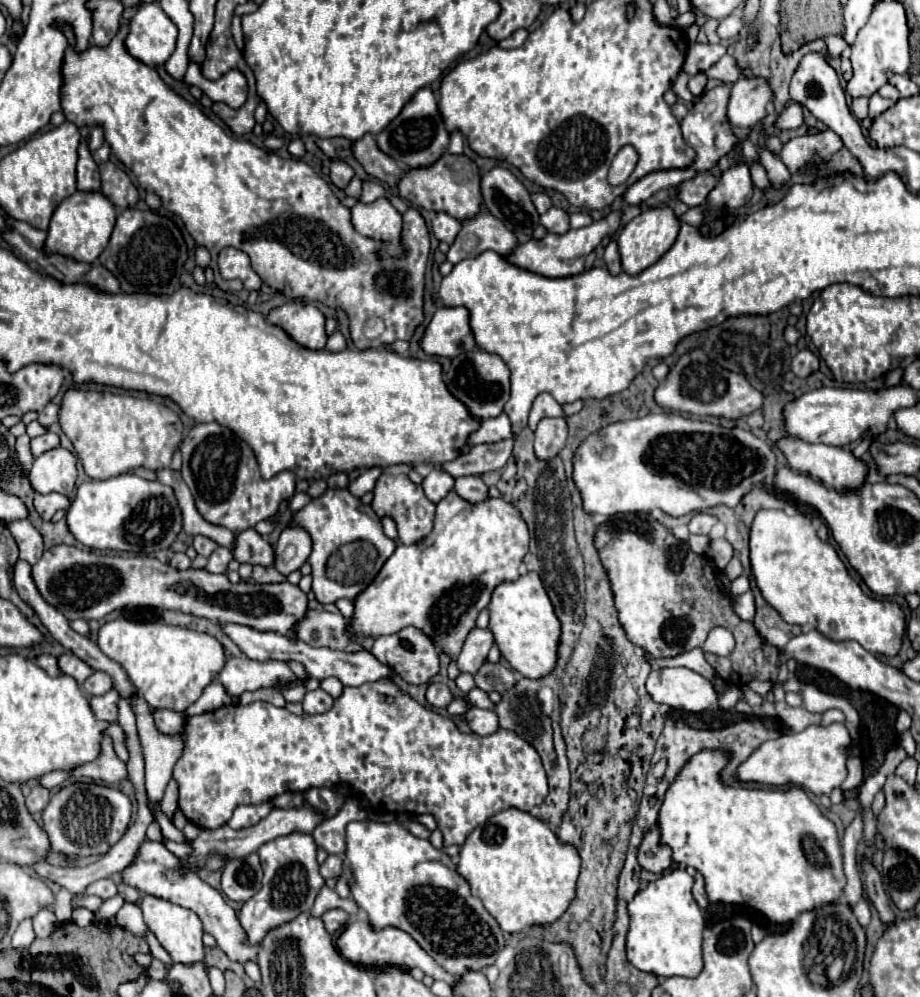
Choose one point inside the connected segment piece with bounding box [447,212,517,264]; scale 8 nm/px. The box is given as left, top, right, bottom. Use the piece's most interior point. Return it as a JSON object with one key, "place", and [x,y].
{"place":[482,232]}

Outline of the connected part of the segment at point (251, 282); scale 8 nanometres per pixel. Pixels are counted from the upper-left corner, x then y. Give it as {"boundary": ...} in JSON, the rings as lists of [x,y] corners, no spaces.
{"boundary":[[[225,248],[218,256],[218,268],[225,280],[239,278],[245,290],[261,290],[261,278],[253,272],[249,256],[237,248]]]}

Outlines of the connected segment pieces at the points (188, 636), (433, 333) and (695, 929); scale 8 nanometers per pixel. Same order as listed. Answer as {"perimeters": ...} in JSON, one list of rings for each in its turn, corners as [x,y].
{"perimeters":[[[[119,618],[107,622],[99,630],[97,644],[103,654],[125,668],[129,680],[151,708],[169,708],[175,712],[185,712],[201,696],[201,690],[205,690],[209,682],[217,680],[217,674],[221,672],[221,666],[225,666],[227,658],[227,650],[217,638],[169,626],[161,620],[139,624]]],[[[439,306],[425,330],[421,346],[427,354],[449,358],[473,350],[477,344],[469,326],[469,310],[463,306]]],[[[675,868],[647,888],[639,890],[627,904],[631,926],[627,932],[627,958],[643,972],[653,976],[687,976],[695,978],[703,970],[701,956],[701,934],[705,928],[701,910],[691,896],[693,878],[683,870]]]]}

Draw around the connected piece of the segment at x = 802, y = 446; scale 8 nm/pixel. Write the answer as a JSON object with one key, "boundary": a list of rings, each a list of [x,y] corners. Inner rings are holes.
{"boundary":[[[783,436],[775,442],[775,446],[785,454],[789,466],[797,472],[803,472],[803,474],[809,474],[817,480],[821,480],[825,486],[831,486],[839,492],[843,490],[849,490],[849,488],[857,488],[863,484],[863,476],[867,472],[867,464],[861,462],[859,458],[855,458],[851,452],[845,452],[841,448],[835,448],[835,446],[827,446],[827,444],[807,444],[799,438],[793,438],[793,436]]]}

